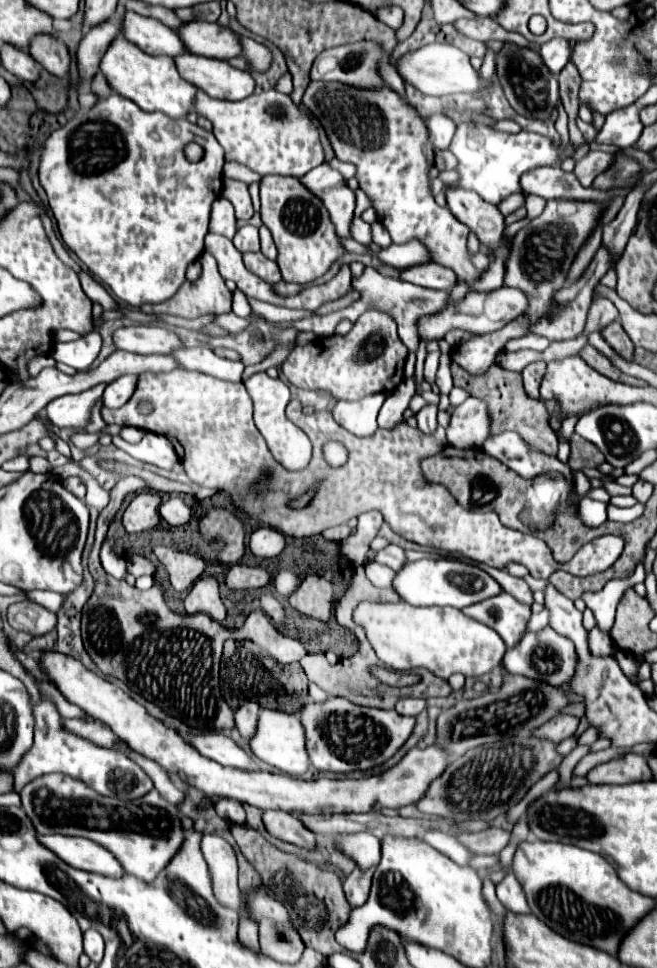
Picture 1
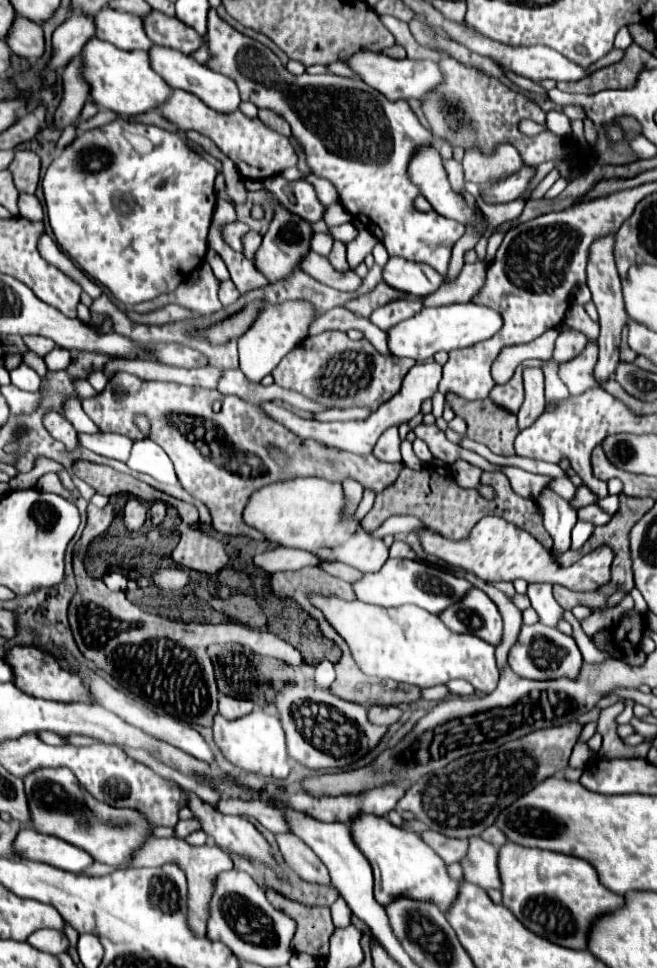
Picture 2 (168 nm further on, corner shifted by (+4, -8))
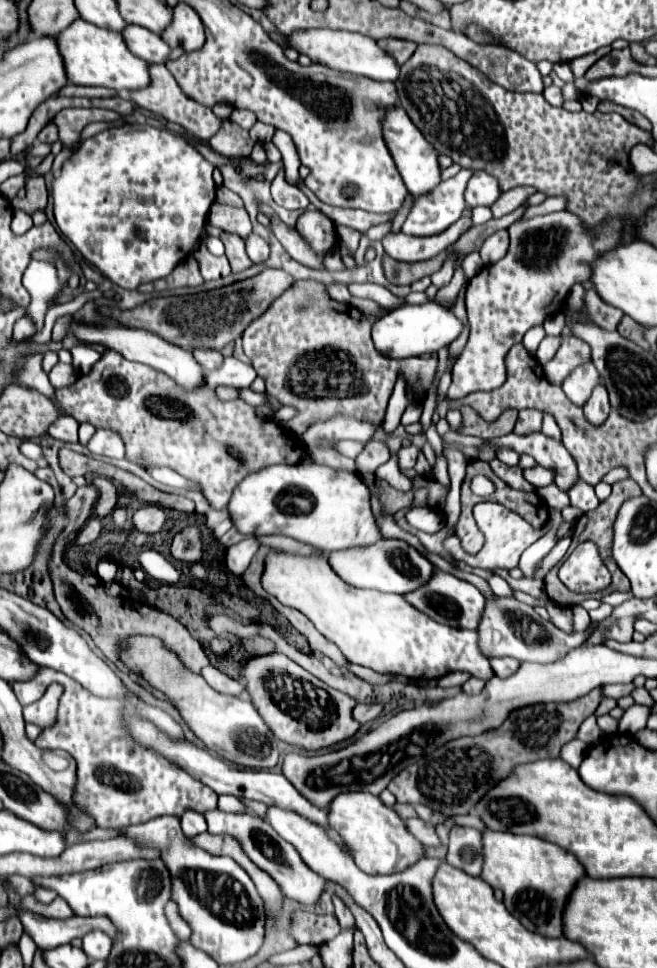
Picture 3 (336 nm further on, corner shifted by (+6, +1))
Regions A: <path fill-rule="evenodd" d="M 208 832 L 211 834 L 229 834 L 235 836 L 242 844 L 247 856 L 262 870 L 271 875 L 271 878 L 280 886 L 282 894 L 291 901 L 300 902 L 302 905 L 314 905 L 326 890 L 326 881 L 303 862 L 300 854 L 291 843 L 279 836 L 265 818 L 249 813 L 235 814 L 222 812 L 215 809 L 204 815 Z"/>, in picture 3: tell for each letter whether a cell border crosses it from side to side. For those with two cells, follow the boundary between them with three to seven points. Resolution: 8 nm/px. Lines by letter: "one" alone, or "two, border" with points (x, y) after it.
A: one

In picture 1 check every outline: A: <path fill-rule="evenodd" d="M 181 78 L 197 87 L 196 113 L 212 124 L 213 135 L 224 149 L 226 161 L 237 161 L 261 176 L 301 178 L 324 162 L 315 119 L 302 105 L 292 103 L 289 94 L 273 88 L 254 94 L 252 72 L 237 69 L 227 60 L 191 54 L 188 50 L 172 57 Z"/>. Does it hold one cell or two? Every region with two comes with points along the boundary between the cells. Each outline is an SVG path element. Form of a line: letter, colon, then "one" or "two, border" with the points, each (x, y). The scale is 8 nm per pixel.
A: two, border (198, 90), (200, 89), (215, 98), (227, 100), (238, 100), (251, 93), (253, 94)

